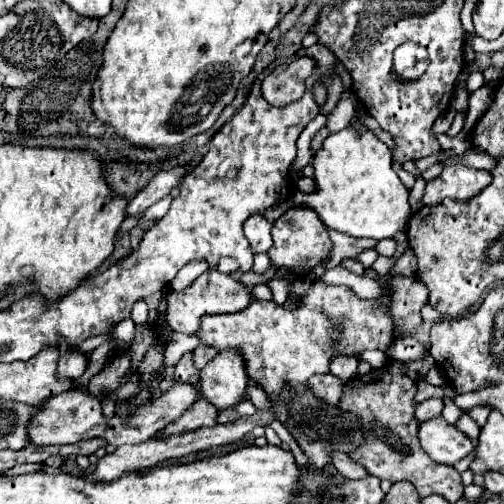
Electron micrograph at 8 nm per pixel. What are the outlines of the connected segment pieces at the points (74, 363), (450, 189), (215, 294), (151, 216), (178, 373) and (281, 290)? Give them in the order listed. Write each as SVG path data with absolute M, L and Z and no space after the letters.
M66 354L58 360L58 380L60 378L68 378L68 380L76 380L84 374L88 362L86 362L86 354Z
M444 166L442 174L426 182L422 202L426 206L440 204L444 198L468 200L480 194L492 180L492 174L486 170L472 170L464 166Z
M208 270L202 276L198 276L186 290L172 292L168 296L168 310L164 314L164 322L174 330L182 334L196 334L200 330L200 320L206 314L228 314L228 312L240 312L246 308L246 304L252 302L252 296L246 286L242 286L238 280L234 280L228 274L222 274L218 270Z
M170 195L164 197L162 200L159 200L151 206L145 213L144 216L139 220L138 225L143 227L150 221L160 220L169 210L172 202Z
M184 354L182 360L176 364L174 378L176 378L178 382L198 384L198 376L200 376L200 370L194 366L194 356L192 356L192 354Z
M275 278L268 282L273 294L273 301L276 305L283 305L289 297L290 283L285 279Z

